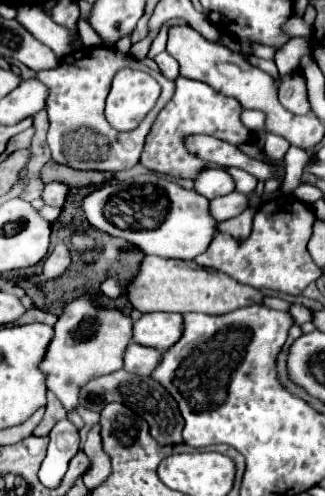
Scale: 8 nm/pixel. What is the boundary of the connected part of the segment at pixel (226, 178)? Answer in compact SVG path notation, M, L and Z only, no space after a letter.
M206 168L200 172L200 176L194 182L194 188L198 194L206 196L208 200L216 196L224 196L234 192L234 180L232 176L222 168Z

